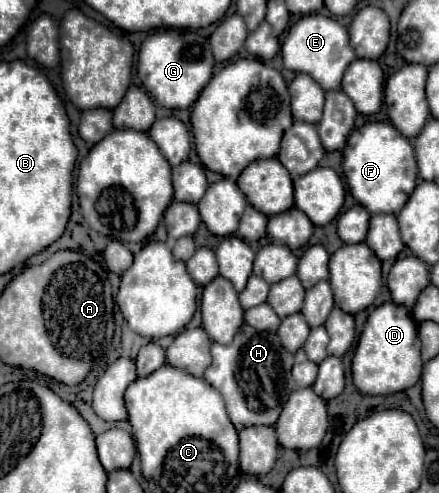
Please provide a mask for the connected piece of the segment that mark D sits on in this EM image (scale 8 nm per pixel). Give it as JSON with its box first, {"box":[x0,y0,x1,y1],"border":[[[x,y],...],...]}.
{"box":[353,302,421,394],"border":[[[385,302],[371,312],[365,328],[359,336],[359,344],[353,356],[353,384],[363,394],[395,394],[409,390],[421,378],[421,356],[419,356],[417,324],[405,306]]]}

